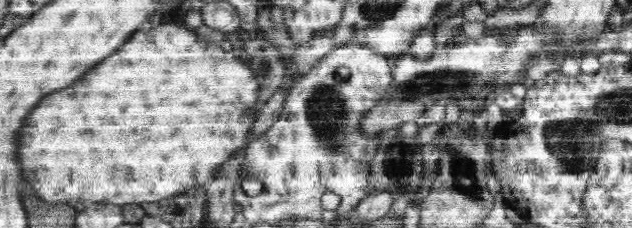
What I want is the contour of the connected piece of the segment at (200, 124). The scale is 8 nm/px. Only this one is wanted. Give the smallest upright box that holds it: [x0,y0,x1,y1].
[21,23,261,206]

